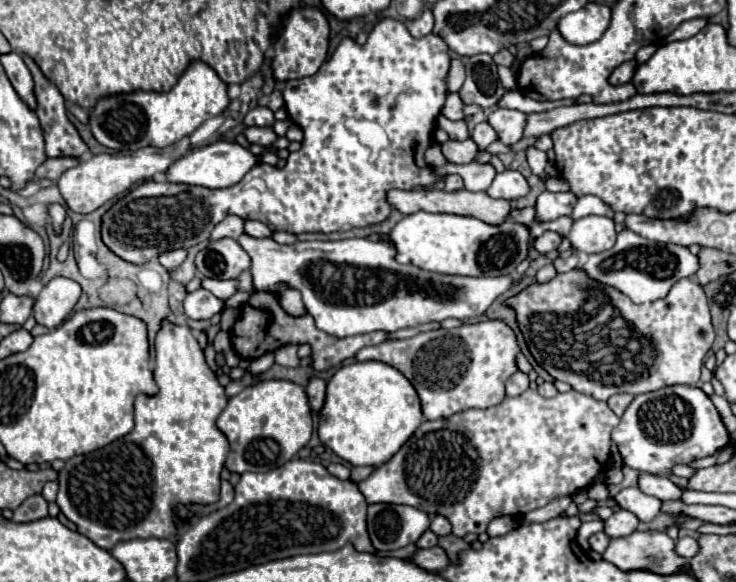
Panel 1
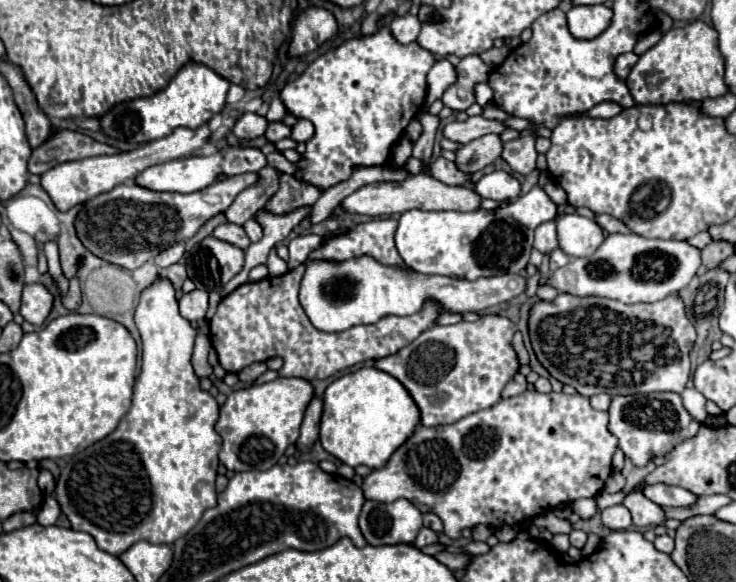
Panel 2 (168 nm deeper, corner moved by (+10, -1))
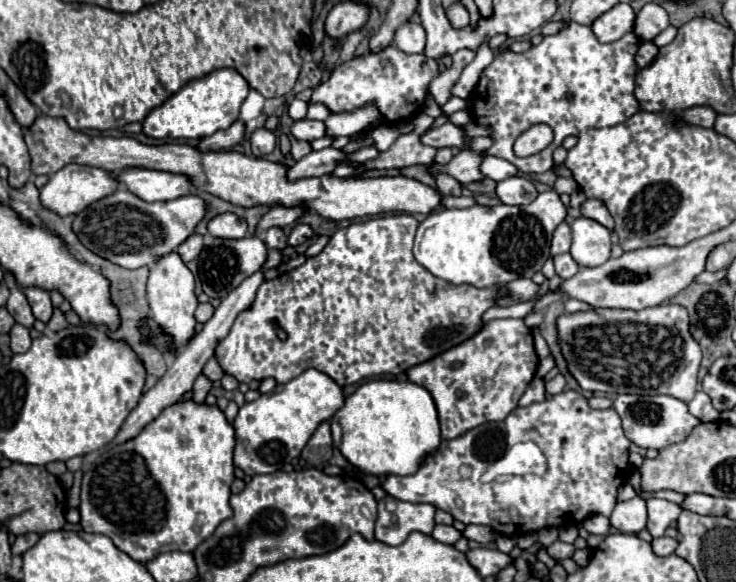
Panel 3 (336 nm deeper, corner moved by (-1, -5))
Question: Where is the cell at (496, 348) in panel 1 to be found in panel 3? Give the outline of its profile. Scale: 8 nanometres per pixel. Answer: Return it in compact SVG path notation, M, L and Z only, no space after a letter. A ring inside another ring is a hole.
M491 320L465 342L437 354L435 358L407 368L407 378L423 386L435 400L441 438L451 440L459 434L491 420L503 420L513 408L527 384L533 380L539 358L533 350L531 330L523 320Z

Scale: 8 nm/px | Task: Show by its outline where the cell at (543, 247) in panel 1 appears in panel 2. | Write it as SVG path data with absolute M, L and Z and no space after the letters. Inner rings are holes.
M546 222L542 226L536 228L536 238L534 238L534 248L540 250L542 254L552 252L558 248L558 240L556 240L556 222Z

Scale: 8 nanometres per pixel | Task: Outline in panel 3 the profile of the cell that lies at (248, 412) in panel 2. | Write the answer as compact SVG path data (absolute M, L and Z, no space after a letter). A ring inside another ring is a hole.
M315 368L305 370L301 376L293 378L287 384L275 386L273 392L261 394L257 400L243 404L239 408L239 414L237 414L235 422L233 422L235 442L237 442L235 444L235 456L233 456L235 466L239 466L247 476L277 472L283 464L291 462L293 458L297 458L301 454L303 446L307 444L307 440L311 438L315 428L323 420L329 420L341 406L343 406L343 392L341 392L341 388L327 374L323 374L323 372L315 370Z

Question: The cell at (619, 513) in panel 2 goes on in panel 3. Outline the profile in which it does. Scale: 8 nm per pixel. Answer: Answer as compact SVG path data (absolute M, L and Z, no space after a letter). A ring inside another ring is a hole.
M635 496L633 500L619 502L611 514L611 526L619 532L627 534L639 534L647 524L647 510L645 500Z

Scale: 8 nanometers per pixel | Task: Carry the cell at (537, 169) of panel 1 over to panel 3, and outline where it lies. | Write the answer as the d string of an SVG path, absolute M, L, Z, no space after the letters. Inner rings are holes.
M565 20L567 26L553 36L545 36L541 44L531 46L523 54L501 52L483 70L475 92L471 94L469 110L479 124L493 128L495 140L489 148L491 156L499 156L517 166L523 174L541 174L553 168L553 150L561 146L565 136L577 136L585 128L607 128L635 116L641 108L635 100L635 52L639 38L631 30L621 40L611 44L591 44L589 26ZM533 124L547 124L555 130L551 146L539 154L519 158L513 152L513 142Z

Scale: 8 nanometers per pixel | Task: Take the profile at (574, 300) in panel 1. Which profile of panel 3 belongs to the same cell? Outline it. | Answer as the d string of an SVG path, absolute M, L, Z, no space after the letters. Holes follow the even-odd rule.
M659 304L645 310L595 308L587 312L563 314L557 318L557 336L563 358L571 376L583 390L607 394L667 394L683 402L693 400L697 388L697 370L701 364L701 348L689 332L689 314L679 304Z

